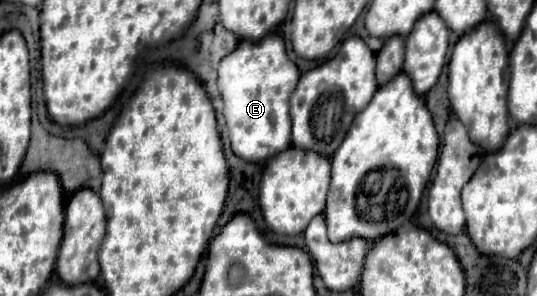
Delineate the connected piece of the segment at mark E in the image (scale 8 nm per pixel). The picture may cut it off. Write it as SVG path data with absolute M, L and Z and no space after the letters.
M270 32L262 40L240 40L234 52L218 66L218 90L224 100L224 118L232 152L248 162L264 162L290 146L288 100L298 84L298 66L290 60L280 34Z

